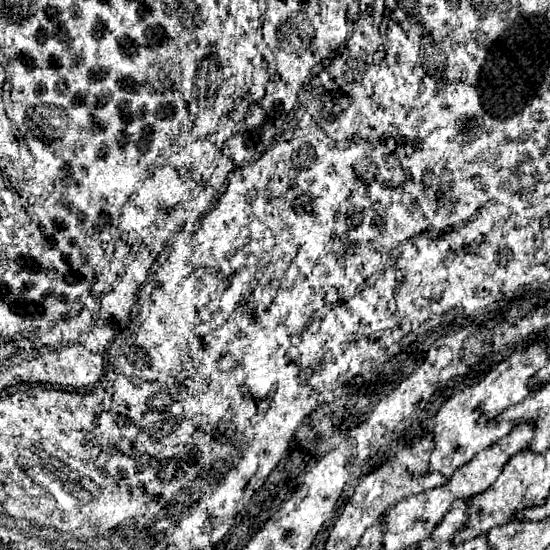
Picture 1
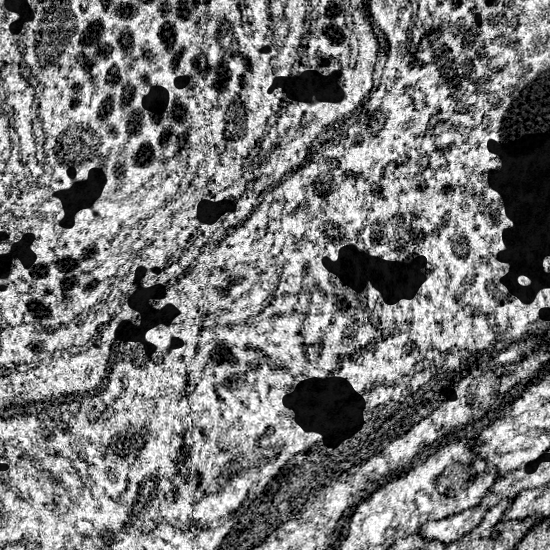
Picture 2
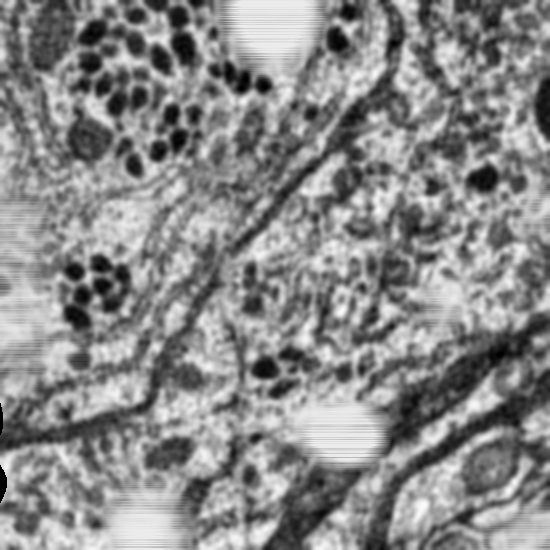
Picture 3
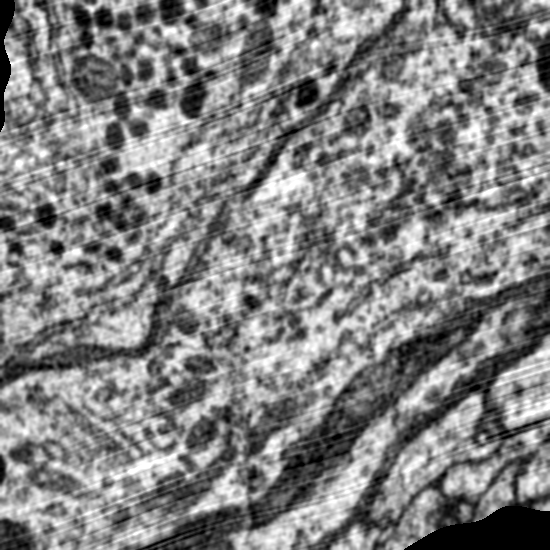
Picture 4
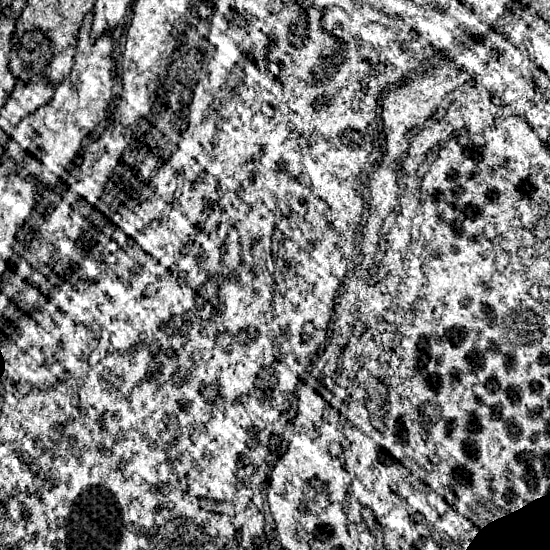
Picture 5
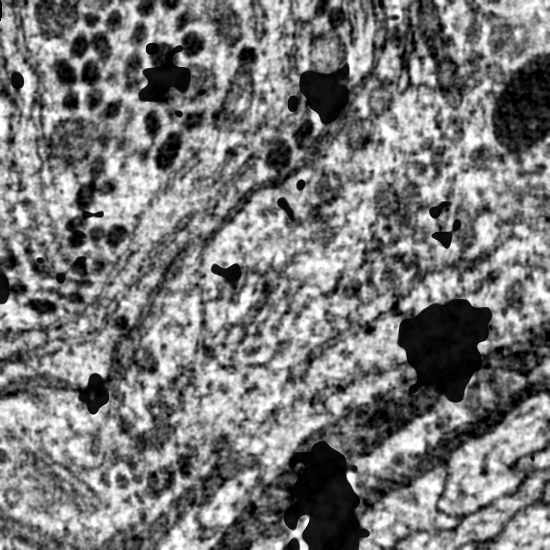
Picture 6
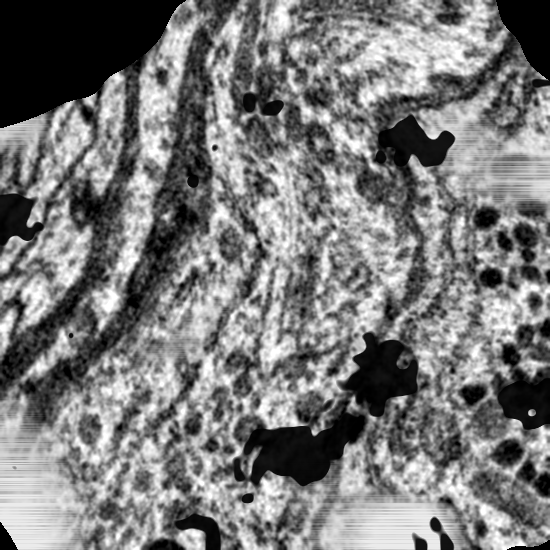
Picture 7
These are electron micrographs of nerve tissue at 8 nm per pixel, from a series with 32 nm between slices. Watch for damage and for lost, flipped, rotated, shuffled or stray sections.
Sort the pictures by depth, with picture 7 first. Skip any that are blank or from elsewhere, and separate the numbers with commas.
7, 1, 6, 4, 5, 2, 3

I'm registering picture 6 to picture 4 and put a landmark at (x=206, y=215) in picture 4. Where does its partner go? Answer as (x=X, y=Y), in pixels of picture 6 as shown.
(x=163, y=263)

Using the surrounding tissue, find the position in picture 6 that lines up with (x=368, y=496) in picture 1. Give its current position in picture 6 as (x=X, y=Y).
(x=377, y=524)

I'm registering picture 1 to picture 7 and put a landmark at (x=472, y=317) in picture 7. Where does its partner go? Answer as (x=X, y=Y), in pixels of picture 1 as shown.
(x=140, y=190)

